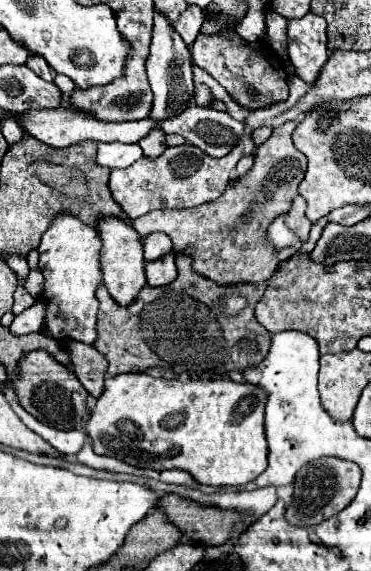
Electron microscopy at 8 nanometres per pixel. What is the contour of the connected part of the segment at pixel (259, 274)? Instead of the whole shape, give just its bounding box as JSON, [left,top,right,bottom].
[132,121,306,285]

